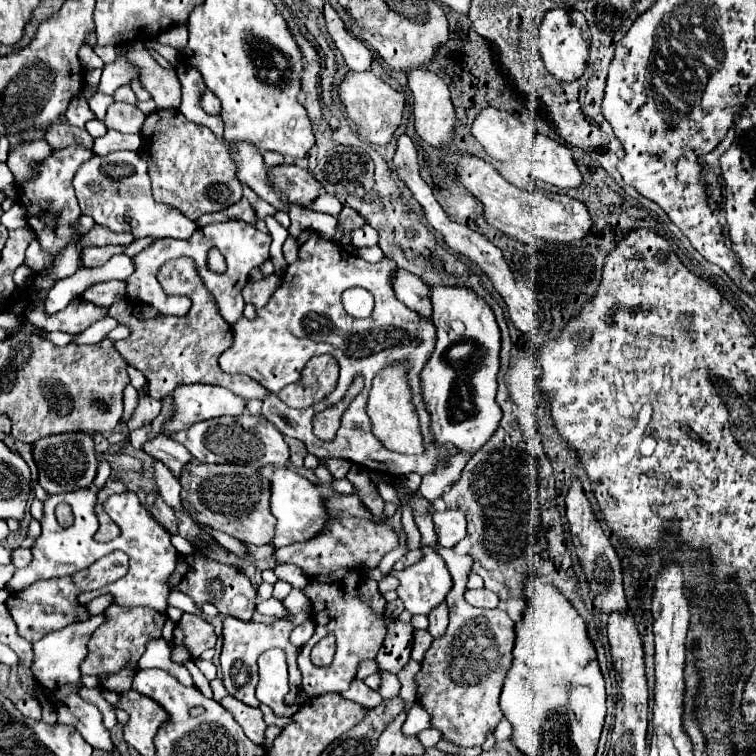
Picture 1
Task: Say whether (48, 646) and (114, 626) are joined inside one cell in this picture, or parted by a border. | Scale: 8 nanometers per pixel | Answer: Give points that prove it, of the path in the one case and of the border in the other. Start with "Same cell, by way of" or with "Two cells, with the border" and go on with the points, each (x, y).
Two cells, with the border (81, 675), (79, 665), (82, 663), (82, 660), (86, 659), (87, 641), (92, 632), (107, 620), (105, 613)

